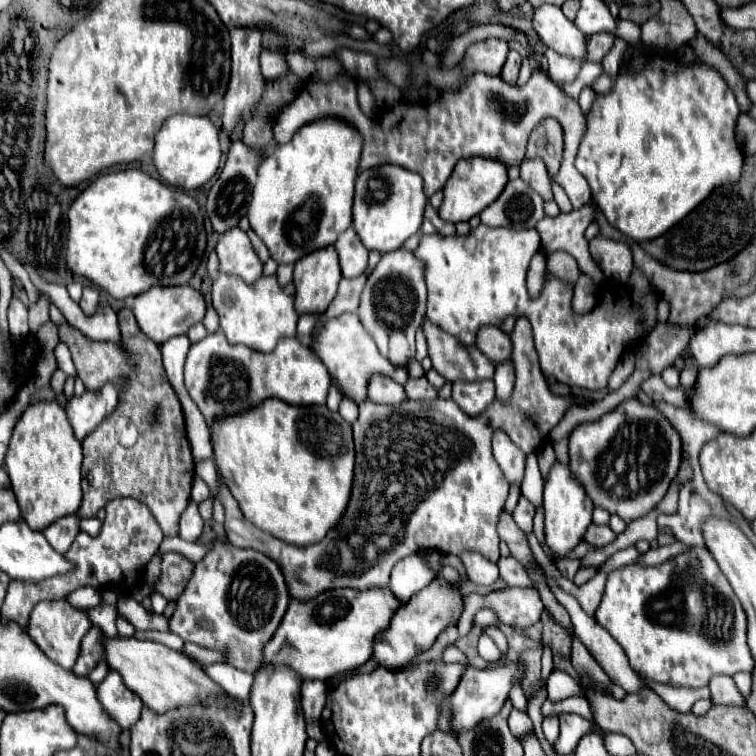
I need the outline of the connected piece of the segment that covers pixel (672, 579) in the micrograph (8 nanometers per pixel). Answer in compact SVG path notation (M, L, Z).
M694 546L692 552L688 552L688 556L676 556L676 560L672 560L672 562L668 560L662 566L624 566L620 570L614 570L612 574L608 574L606 590L604 590L602 602L600 602L594 618L622 646L622 650L626 652L626 656L630 660L630 666L634 670L638 670L640 674L648 676L650 680L656 680L656 682L662 682L662 684L688 686L688 688L704 688L704 686L708 686L710 678L716 676L716 674L734 676L736 672L752 672L754 670L754 658L752 658L748 642L746 642L746 612L744 612L740 600L736 598L736 594L732 594L732 588L730 588L730 584L728 584L728 580L726 580L726 576L722 572L720 572L720 582L718 582L718 564L716 564L716 560L712 558L712 554L704 546Z

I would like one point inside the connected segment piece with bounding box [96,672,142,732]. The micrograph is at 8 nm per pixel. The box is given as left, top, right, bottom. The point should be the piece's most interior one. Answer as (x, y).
(123, 707)

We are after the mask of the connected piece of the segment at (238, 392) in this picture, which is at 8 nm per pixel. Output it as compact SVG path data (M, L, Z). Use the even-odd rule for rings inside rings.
M216 332L190 346L184 368L184 386L210 426L216 416L244 412L266 398L280 398L294 406L324 406L330 390L330 374L312 348L298 338L280 340L274 352L266 356L262 352L252 352L242 344L232 346L224 340L222 332ZM214 378L222 378L222 386L214 382Z

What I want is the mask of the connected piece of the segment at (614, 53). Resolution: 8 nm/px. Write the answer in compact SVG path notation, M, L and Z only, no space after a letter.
M616 38L611 50L602 60L604 73L608 75L617 75L619 66L628 45L621 38Z

